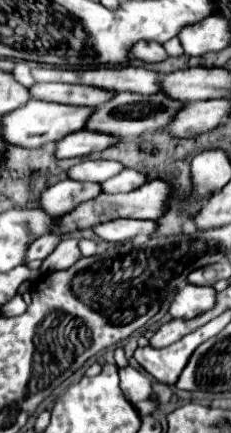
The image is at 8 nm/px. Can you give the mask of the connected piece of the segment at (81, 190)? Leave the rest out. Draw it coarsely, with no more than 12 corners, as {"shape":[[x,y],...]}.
{"shape":[[63,179],[47,187],[39,207],[65,215],[101,193],[97,183]]}

